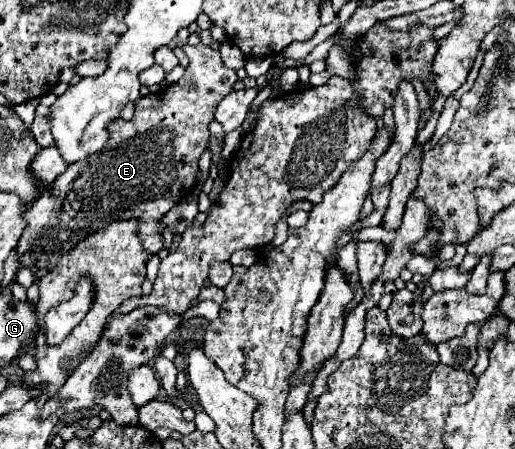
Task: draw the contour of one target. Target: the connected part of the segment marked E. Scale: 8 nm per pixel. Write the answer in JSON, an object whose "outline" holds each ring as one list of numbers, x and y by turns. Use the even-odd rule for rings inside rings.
{"outline":[[202,43,194,47,184,45,182,49,190,59,182,79,156,95,138,99,130,121,120,117,112,121,108,125,108,145,92,153,92,157,68,165,50,185,48,193,36,199,24,213,28,225,16,247,22,267,54,269,88,233,130,217,138,219,140,239,146,251,158,253,164,247,158,223,194,191,198,183,198,159,210,139,208,125,214,121,216,105,238,81,236,71,222,63,220,51]]}

